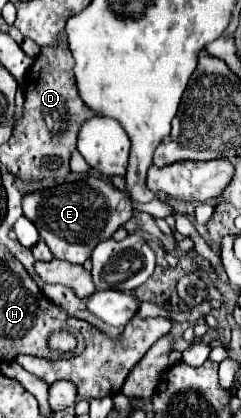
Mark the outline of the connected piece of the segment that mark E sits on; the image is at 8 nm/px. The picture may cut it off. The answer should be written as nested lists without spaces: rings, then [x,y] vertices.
[[[87,177],[75,183],[65,183],[41,193],[23,197],[23,215],[39,229],[41,239],[47,243],[55,259],[83,265],[95,245],[109,239],[133,215],[131,199],[115,189],[109,181]]]

